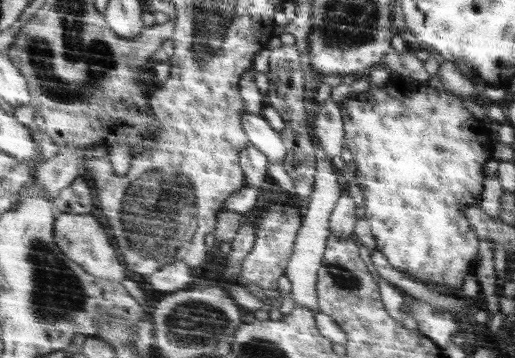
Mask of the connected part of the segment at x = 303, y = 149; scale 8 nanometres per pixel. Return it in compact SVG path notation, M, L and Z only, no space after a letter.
M281 45L271 51L269 56L269 71L266 76L269 82L265 94L265 105L271 106L276 113L281 115L285 127L280 132L282 141L286 146L286 157L282 162L285 172L291 176L295 187L295 198L304 204L314 190L315 155L312 140L307 129L307 113L305 113L305 86L302 83L303 64L301 64L301 53L297 51L296 45Z

